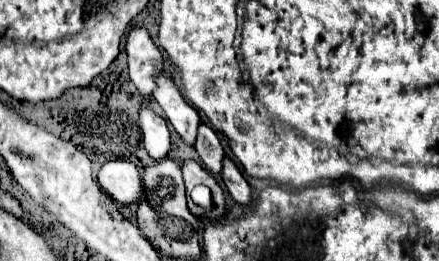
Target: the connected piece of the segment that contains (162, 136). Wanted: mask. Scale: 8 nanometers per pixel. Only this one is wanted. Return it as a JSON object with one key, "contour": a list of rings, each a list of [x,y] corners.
{"contour":[[[141,108],[139,112],[139,126],[143,134],[143,146],[149,152],[149,156],[155,162],[161,162],[167,158],[167,152],[171,148],[171,134],[167,130],[165,118],[155,114],[149,108]]]}

